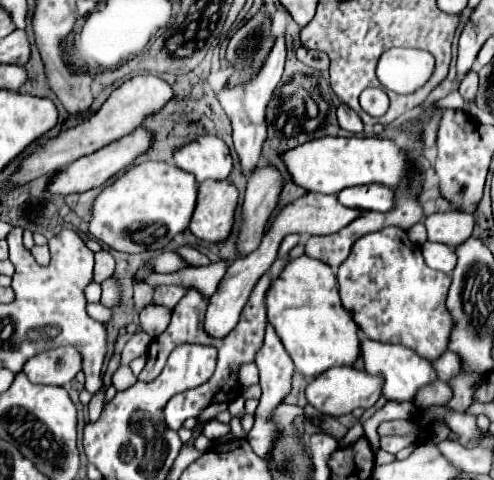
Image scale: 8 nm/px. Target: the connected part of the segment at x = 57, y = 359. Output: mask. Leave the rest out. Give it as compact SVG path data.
M72 346L46 350L30 358L30 362L26 362L24 368L32 384L50 384L50 386L64 386L66 382L74 380L80 370L82 370L82 354Z

